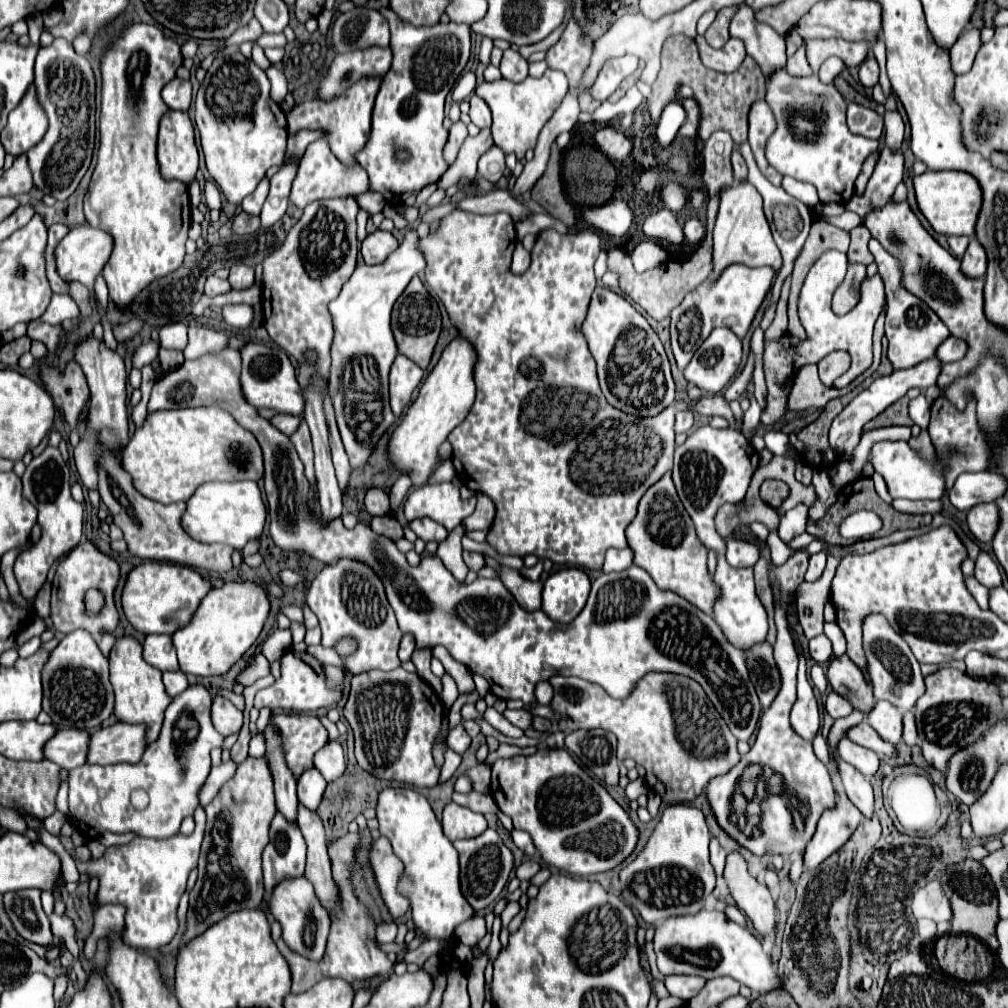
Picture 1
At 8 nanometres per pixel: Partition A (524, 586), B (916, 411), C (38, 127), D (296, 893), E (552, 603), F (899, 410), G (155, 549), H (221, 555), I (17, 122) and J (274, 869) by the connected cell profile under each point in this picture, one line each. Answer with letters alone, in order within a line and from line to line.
A
B
C I
D
E
F
G H
J

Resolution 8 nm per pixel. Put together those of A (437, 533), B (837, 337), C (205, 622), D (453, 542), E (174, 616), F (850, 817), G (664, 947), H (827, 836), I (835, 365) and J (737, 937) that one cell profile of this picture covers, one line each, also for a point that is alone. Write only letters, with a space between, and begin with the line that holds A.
A
B
C
D
E
F H
G J
I

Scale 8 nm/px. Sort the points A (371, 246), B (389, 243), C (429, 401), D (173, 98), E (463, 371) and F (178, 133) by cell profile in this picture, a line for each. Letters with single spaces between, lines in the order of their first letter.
A B
C E
D
F

